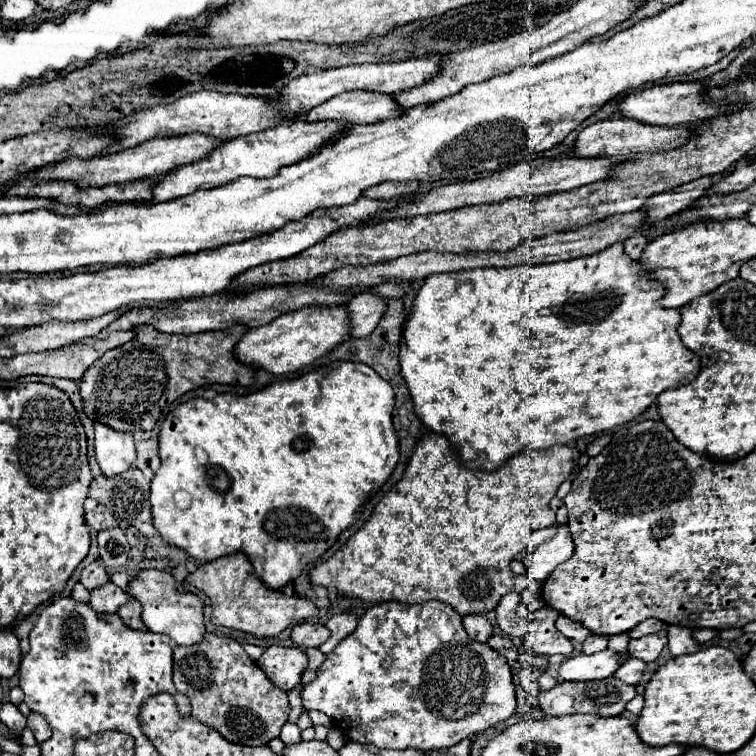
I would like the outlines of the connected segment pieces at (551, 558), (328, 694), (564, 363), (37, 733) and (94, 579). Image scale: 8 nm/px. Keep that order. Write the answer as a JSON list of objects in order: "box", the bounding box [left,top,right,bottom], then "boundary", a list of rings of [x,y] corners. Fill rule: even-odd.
[{"box":[524,525,574,583],"boundary":[[[566,525],[558,527],[558,535],[552,541],[542,543],[540,547],[536,547],[524,561],[526,565],[526,573],[538,581],[544,583],[548,579],[548,575],[564,561],[568,561],[574,553],[574,543],[570,537],[570,531]]]},{"box":[300,601,516,751],"boundary":[[[384,601],[384,603],[378,603],[378,605],[370,607],[370,609],[366,609],[364,617],[358,621],[356,631],[350,633],[344,641],[340,641],[334,647],[334,651],[330,651],[326,655],[326,661],[322,663],[322,667],[316,673],[316,679],[312,683],[304,685],[304,689],[302,689],[300,695],[302,695],[302,701],[304,701],[304,709],[306,711],[316,709],[316,711],[326,713],[334,721],[334,727],[340,729],[350,741],[362,743],[362,745],[376,745],[380,749],[408,749],[408,747],[422,749],[422,751],[446,749],[446,747],[452,747],[452,745],[460,743],[468,735],[476,735],[476,733],[486,731],[488,727],[492,727],[492,725],[508,719],[516,711],[512,671],[510,671],[506,659],[498,651],[490,649],[486,643],[472,641],[466,635],[464,627],[462,627],[462,617],[452,607],[448,607],[442,601],[428,601],[428,603],[418,603],[418,605],[404,605],[404,603],[398,603],[398,601]],[[440,615],[446,617],[446,629],[442,633],[434,631],[434,627],[432,627],[434,619],[438,619]]]},{"box":[400,243,700,473],"boundary":[[[616,243],[596,255],[588,255],[588,257],[580,257],[580,259],[570,259],[570,261],[560,261],[560,263],[544,263],[544,265],[516,265],[516,267],[506,267],[506,269],[470,269],[470,271],[458,271],[458,273],[440,273],[440,275],[432,275],[428,279],[424,279],[420,291],[416,293],[414,297],[414,305],[412,305],[412,313],[404,325],[404,333],[402,333],[402,339],[400,339],[400,375],[404,377],[406,385],[408,385],[408,391],[412,395],[412,403],[414,403],[414,413],[418,415],[418,419],[428,427],[432,429],[434,433],[442,433],[448,437],[448,441],[452,443],[456,455],[458,455],[458,461],[472,469],[472,471],[488,471],[492,473],[494,469],[502,467],[510,457],[514,457],[516,453],[520,453],[522,449],[549,449],[552,445],[558,445],[558,443],[570,443],[570,441],[576,441],[578,437],[584,437],[584,435],[598,435],[598,433],[604,433],[604,431],[610,431],[612,427],[616,425],[622,425],[622,423],[628,423],[632,419],[636,419],[638,415],[642,415],[654,401],[656,397],[666,391],[666,389],[674,389],[674,387],[680,387],[680,385],[686,385],[690,381],[696,379],[696,375],[700,373],[700,359],[696,353],[688,351],[682,341],[680,341],[680,335],[678,335],[678,325],[680,325],[680,311],[678,309],[664,309],[660,305],[660,299],[664,297],[664,287],[662,283],[656,283],[648,273],[644,273],[640,269],[640,263],[638,261],[632,261],[624,249],[622,249],[622,243]]]},{"box":[28,713,50,745],"boundary":[[[30,713],[30,717],[28,717],[28,727],[34,731],[34,737],[36,737],[36,743],[38,745],[42,745],[46,739],[50,739],[50,727],[48,727],[48,723],[46,723],[46,719],[42,717],[40,719],[40,715],[36,715],[36,713]]]},{"box":[80,561,108,591],"boundary":[[[100,561],[90,563],[90,565],[88,565],[88,567],[82,571],[80,583],[82,583],[82,585],[88,589],[88,591],[94,591],[96,587],[102,587],[104,583],[108,583],[106,569],[100,565]]]}]

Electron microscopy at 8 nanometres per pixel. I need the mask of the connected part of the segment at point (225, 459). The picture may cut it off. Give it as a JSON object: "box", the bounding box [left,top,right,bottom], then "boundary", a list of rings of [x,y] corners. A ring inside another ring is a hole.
{"box":[150,361,400,589],"boundary":[[[340,361],[334,367],[319,367],[296,377],[296,379],[276,381],[276,383],[272,383],[252,395],[246,395],[246,397],[222,393],[222,395],[216,395],[214,399],[202,399],[202,397],[190,399],[190,401],[178,405],[174,411],[170,411],[166,421],[162,423],[162,439],[160,439],[162,465],[154,473],[152,491],[150,491],[154,527],[158,529],[158,533],[162,535],[162,539],[166,543],[184,549],[188,555],[192,555],[194,559],[198,559],[202,563],[242,551],[248,555],[250,563],[254,565],[256,577],[266,587],[280,589],[286,583],[294,581],[308,563],[316,561],[320,555],[324,555],[336,543],[338,535],[358,519],[358,511],[360,511],[362,503],[370,495],[374,495],[386,483],[386,479],[392,475],[392,471],[398,463],[398,457],[400,457],[398,437],[392,427],[392,409],[394,409],[392,385],[388,381],[384,381],[372,367],[368,367],[364,363],[352,363],[352,361]],[[180,489],[184,489],[192,495],[192,507],[186,511],[180,511],[172,501],[172,495]]]}

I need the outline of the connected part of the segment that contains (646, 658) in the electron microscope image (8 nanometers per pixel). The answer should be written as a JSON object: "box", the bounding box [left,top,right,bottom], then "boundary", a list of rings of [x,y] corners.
{"box":[630,629,666,663],"boundary":[[[662,629],[660,633],[654,633],[654,635],[646,635],[646,637],[640,637],[640,639],[630,639],[630,655],[636,657],[636,659],[642,659],[644,663],[650,663],[650,661],[656,661],[662,647],[666,645],[666,629]]]}

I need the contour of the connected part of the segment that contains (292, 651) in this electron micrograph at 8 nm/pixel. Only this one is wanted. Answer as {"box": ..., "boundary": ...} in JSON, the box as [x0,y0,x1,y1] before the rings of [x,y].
{"box":[256,645,308,693],"boundary":[[[272,645],[256,663],[278,689],[288,693],[300,685],[300,677],[308,667],[308,657],[298,647]]]}

